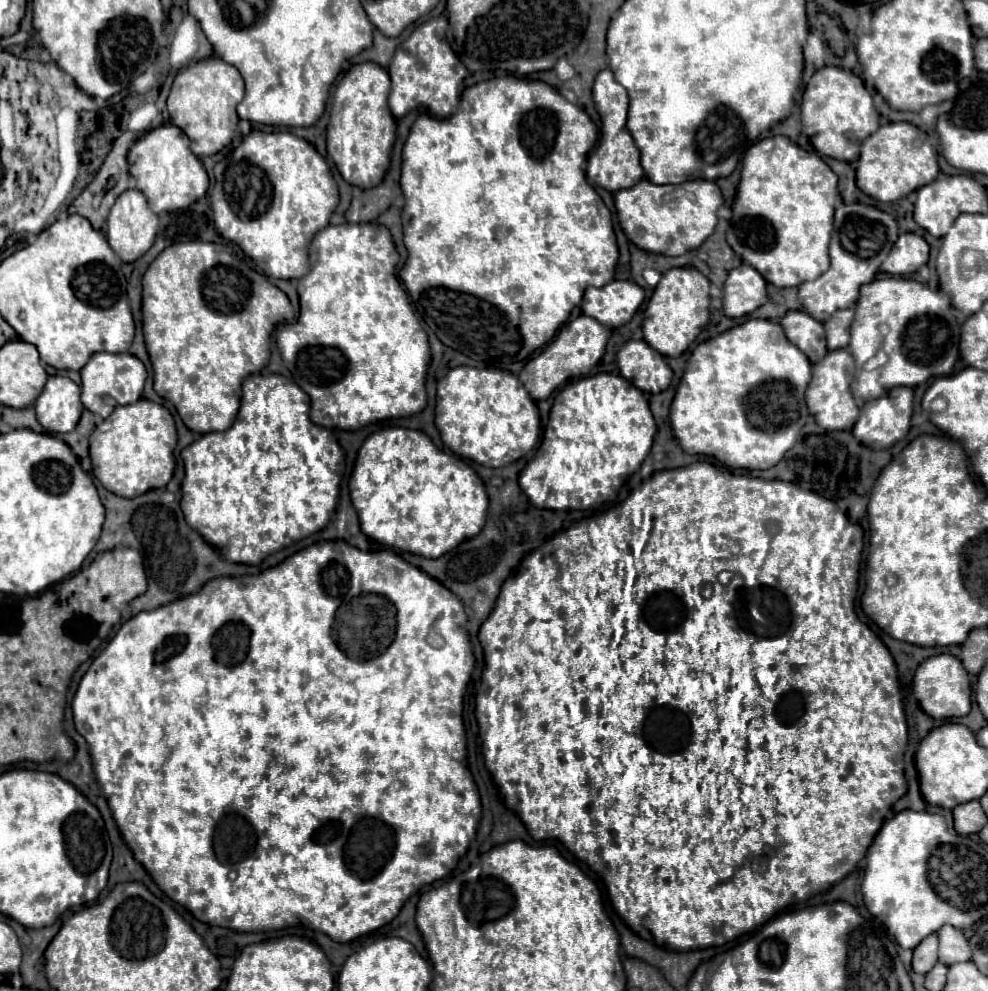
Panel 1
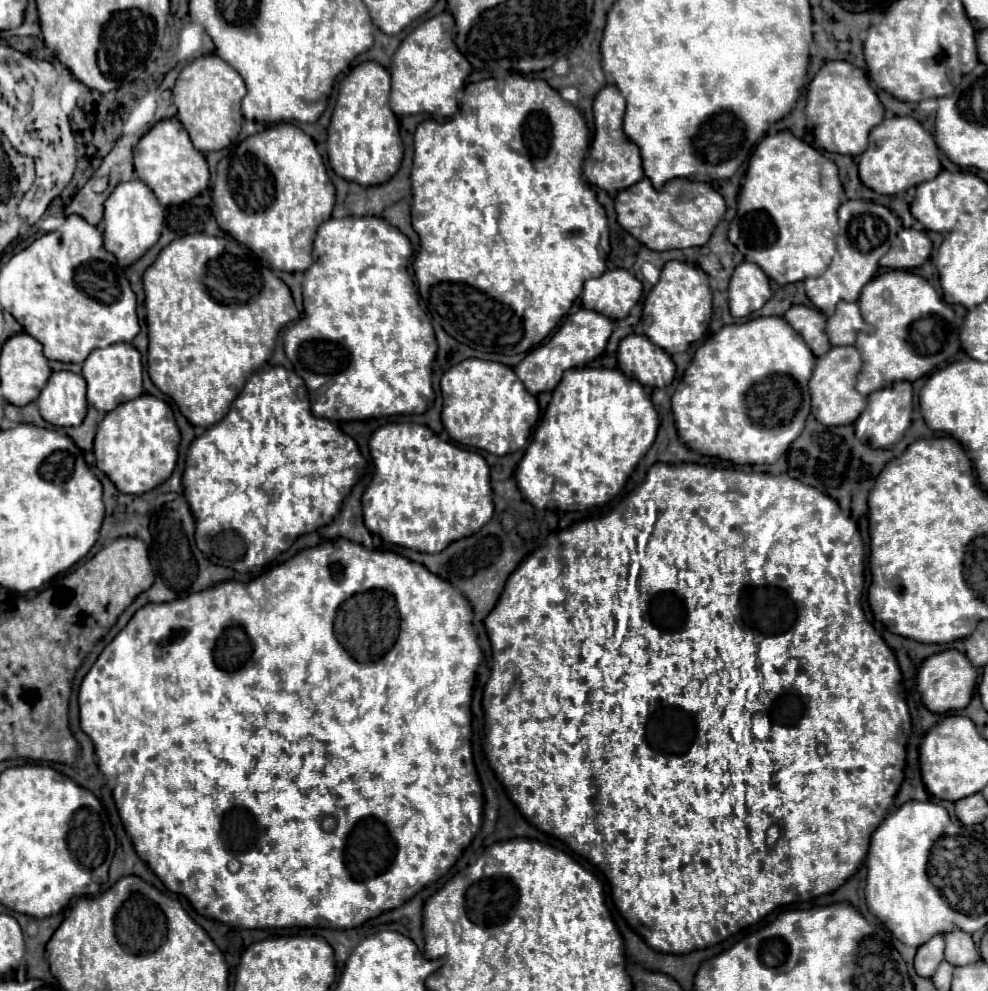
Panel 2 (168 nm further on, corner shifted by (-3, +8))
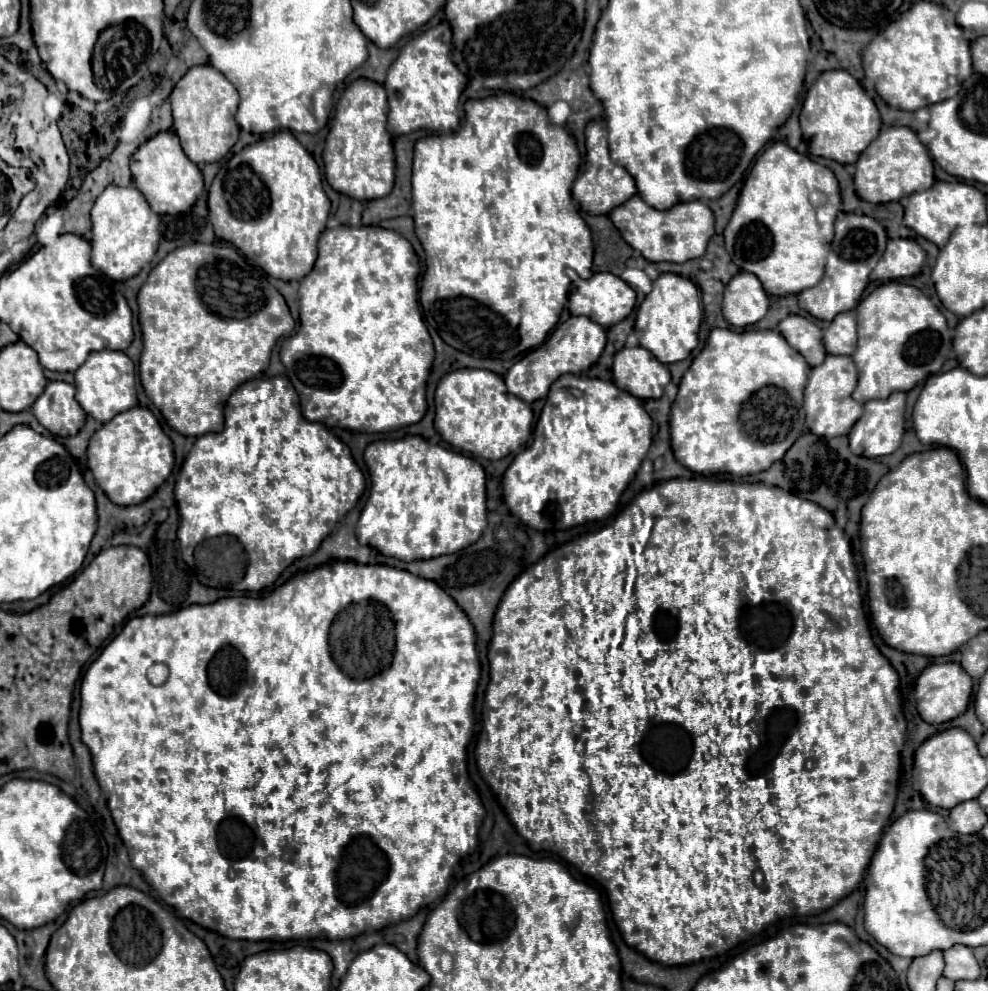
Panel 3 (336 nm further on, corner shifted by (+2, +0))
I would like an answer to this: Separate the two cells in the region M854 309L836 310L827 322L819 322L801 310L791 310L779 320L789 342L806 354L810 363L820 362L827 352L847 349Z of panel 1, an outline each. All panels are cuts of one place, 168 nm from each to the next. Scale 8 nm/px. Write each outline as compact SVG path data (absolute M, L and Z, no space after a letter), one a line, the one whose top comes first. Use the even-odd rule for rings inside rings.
M791 310L779 320L789 342L806 354L810 363L820 362L827 352L825 329L822 322L801 310Z
M854 309L836 310L827 322L823 322L828 351L839 350L840 348L847 349L854 313Z

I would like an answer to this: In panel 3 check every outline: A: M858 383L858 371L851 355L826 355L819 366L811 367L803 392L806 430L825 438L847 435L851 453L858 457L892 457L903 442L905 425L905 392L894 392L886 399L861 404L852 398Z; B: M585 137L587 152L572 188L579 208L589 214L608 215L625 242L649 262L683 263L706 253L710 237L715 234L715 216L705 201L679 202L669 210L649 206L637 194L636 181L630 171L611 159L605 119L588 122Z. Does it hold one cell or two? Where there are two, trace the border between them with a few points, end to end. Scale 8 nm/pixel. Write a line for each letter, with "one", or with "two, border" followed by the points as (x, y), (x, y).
A: two, border (863, 405), (861, 415), (847, 434)
B: two, border (636, 193), (616, 205), (608, 214)

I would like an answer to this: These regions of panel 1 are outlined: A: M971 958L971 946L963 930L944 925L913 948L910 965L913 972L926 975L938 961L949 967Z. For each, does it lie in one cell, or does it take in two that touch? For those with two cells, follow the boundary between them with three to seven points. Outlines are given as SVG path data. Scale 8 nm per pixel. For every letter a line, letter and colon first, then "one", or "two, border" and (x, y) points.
A: two, border (935, 933), (938, 938), (939, 960)

